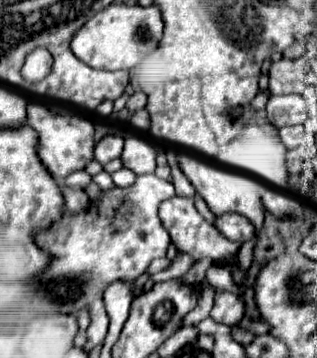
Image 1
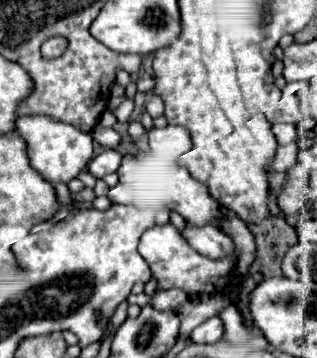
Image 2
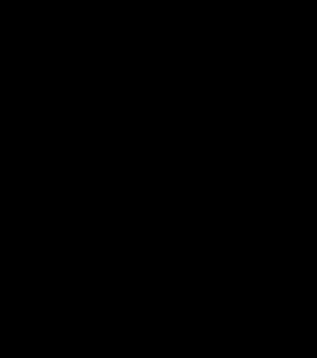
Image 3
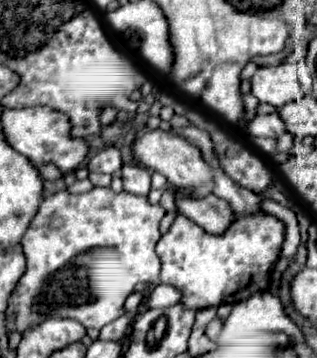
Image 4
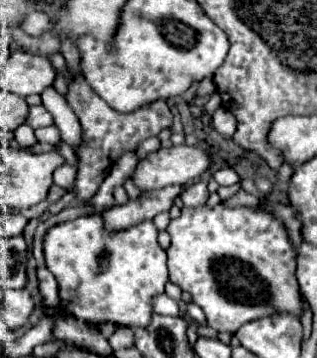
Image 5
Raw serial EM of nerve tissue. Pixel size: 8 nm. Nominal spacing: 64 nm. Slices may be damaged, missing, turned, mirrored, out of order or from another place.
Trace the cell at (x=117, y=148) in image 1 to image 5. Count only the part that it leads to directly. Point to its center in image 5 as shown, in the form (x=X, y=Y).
(x=226, y=177)

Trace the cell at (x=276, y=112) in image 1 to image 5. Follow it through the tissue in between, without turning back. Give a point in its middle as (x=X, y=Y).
(x=38, y=116)

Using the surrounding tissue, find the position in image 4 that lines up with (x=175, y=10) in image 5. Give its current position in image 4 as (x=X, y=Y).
(x=124, y=25)

